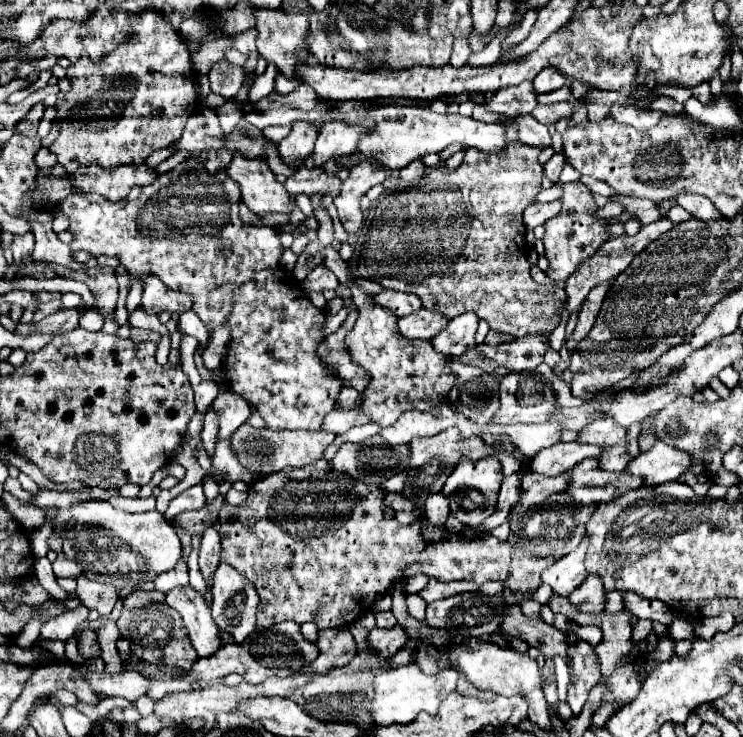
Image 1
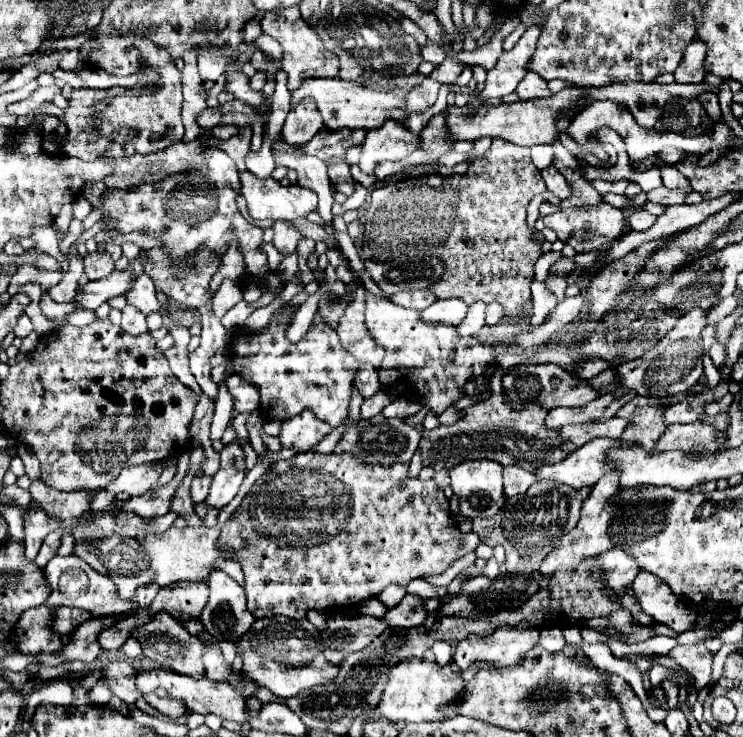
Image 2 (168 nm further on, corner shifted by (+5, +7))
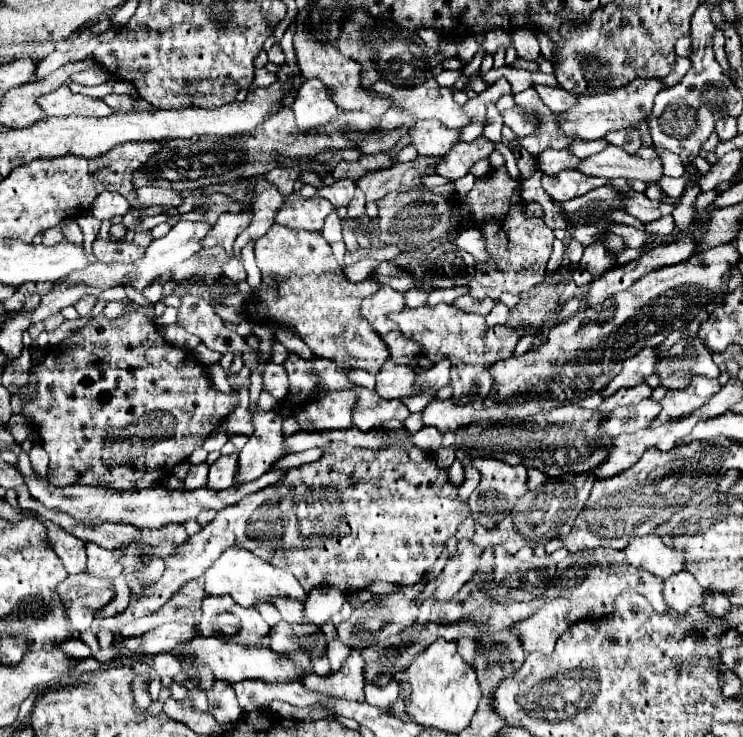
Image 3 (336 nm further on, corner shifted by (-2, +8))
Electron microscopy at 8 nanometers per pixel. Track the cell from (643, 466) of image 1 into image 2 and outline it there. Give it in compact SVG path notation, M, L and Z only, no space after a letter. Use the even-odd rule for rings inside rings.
M705 421L689 423L689 425L669 425L665 435L657 441L659 451L669 449L685 449L689 451L695 445L705 445L707 449L713 449L717 445L723 445L727 441L725 431L717 431Z

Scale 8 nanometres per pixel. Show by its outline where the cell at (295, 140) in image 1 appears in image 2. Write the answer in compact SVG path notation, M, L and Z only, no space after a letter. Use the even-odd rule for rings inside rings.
M307 97L301 103L291 107L281 135L291 145L303 145L303 143L311 141L313 135L317 135L317 131L321 131L323 127L325 127L323 119L321 119L313 99Z

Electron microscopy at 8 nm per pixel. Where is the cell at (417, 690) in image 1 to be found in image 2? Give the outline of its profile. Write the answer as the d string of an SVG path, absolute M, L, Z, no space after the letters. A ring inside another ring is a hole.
M436 642L422 658L412 657L399 662L389 674L379 711L389 721L445 721L457 717L461 693L465 691L461 674L449 670L453 650L449 642Z

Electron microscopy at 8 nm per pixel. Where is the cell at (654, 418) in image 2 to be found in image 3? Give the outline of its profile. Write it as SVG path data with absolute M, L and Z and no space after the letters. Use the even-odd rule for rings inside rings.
M694 376L692 384L686 390L668 390L668 394L662 400L662 412L658 418L652 420L652 426L658 428L670 420L680 420L686 418L690 412L706 404L722 386L718 380L704 378L704 376Z

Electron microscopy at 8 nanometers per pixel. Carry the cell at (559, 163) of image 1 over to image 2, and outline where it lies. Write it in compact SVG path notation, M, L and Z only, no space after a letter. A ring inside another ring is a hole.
M551 165L551 167L543 169L541 173L543 173L543 179L545 179L547 189L549 189L555 197L559 197L559 199L567 199L567 197L571 195L569 183L567 183L567 179L563 177L563 173L561 173L557 167Z

